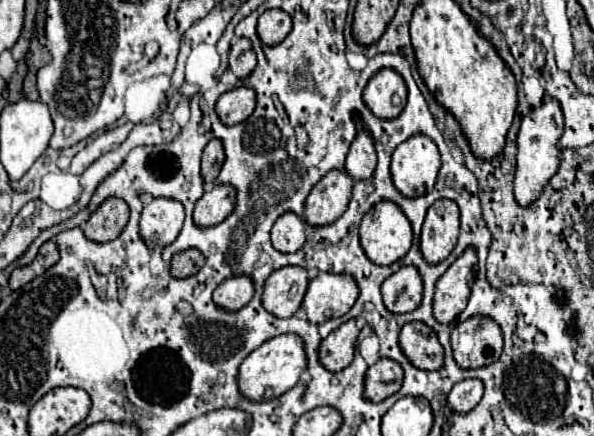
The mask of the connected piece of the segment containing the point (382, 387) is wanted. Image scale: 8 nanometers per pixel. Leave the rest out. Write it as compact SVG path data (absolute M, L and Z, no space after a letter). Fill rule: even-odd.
M378 359L378 363L374 363L366 373L366 389L364 389L366 399L378 403L398 393L402 387L402 377L404 377L404 371L398 361Z

